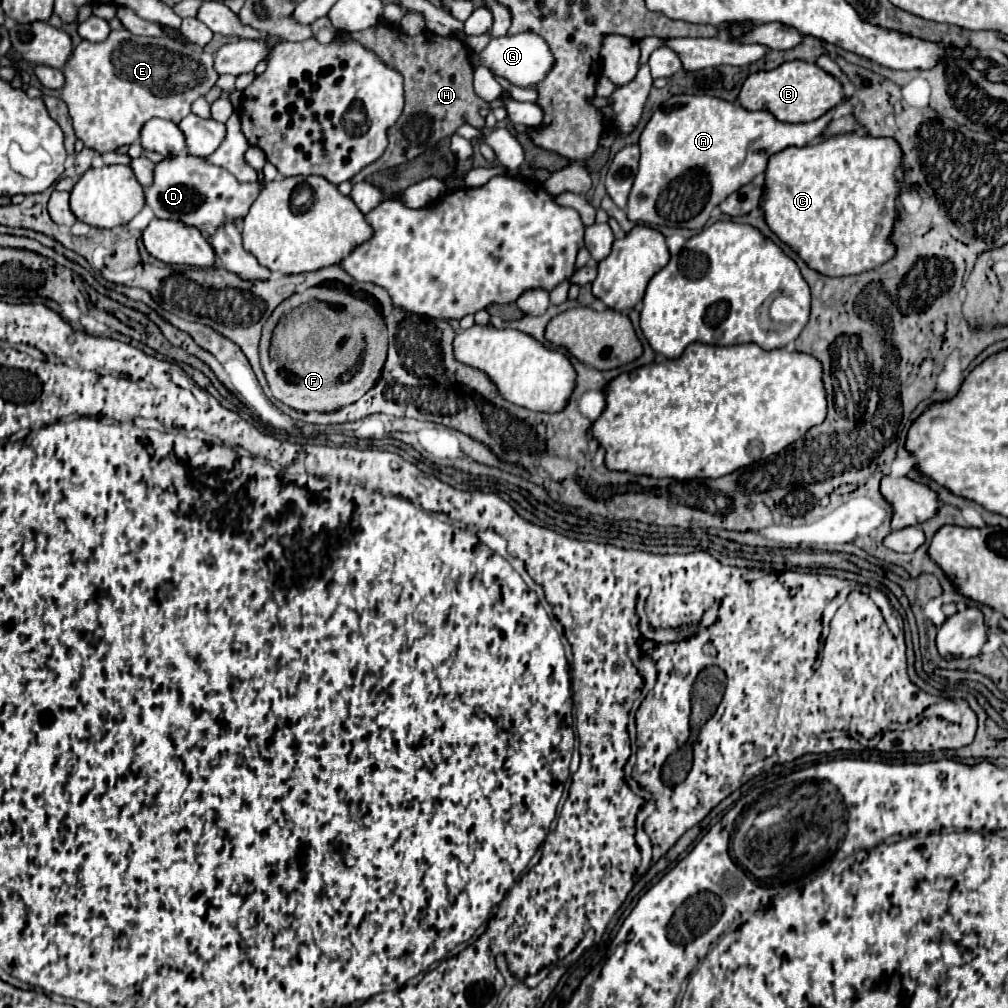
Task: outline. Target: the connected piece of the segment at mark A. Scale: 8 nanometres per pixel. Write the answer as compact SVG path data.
M672 96L668 98L644 126L640 134L640 170L636 174L626 214L632 222L642 224L660 224L672 228L694 228L700 230L712 210L728 198L734 190L742 188L744 184L752 182L758 174L766 172L770 156L782 152L788 146L806 146L816 136L824 132L830 124L832 112L826 112L822 118L804 122L804 124L786 124L774 118L768 110L750 112L740 106L739 101L728 102L714 96Z

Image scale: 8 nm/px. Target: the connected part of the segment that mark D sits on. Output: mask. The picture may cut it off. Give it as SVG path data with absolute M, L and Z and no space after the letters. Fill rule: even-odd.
M176 156L156 164L154 184L144 190L146 206L154 210L158 218L178 218L190 226L202 230L208 238L224 222L234 222L238 216L246 216L252 202L258 198L264 182L242 184L224 168L208 164L198 156Z

